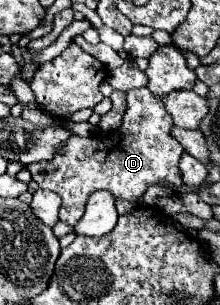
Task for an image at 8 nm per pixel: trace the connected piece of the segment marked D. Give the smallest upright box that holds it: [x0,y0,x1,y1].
[26,88,184,226]

